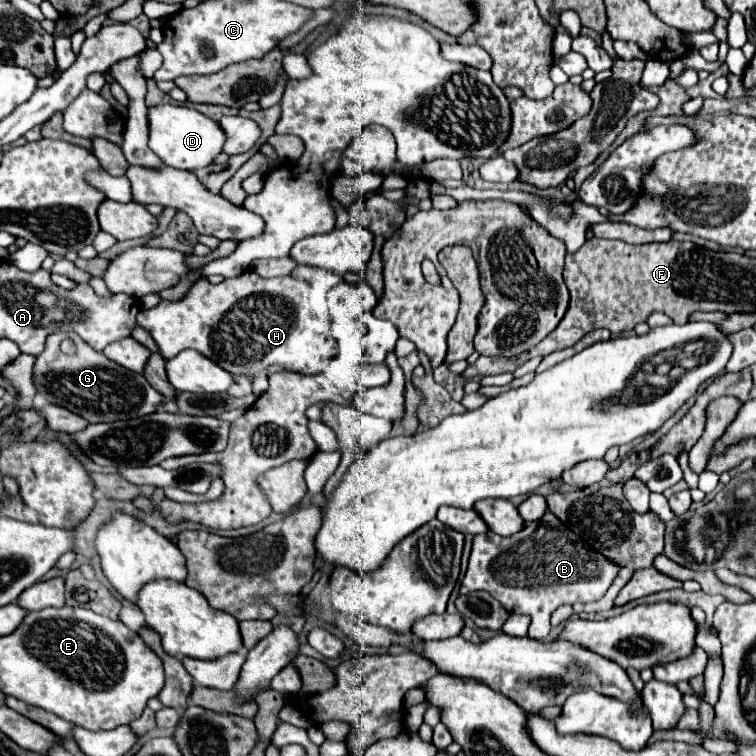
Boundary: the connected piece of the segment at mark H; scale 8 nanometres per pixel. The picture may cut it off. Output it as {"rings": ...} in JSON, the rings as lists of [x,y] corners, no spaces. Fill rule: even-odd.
{"rings":[[[251,269],[219,285],[201,277],[183,299],[161,301],[153,309],[139,311],[137,323],[151,331],[163,359],[173,359],[183,349],[195,349],[233,375],[253,377],[257,397],[267,389],[271,367],[317,375],[335,353],[329,317],[319,311],[309,283],[293,277],[265,279]]]}

